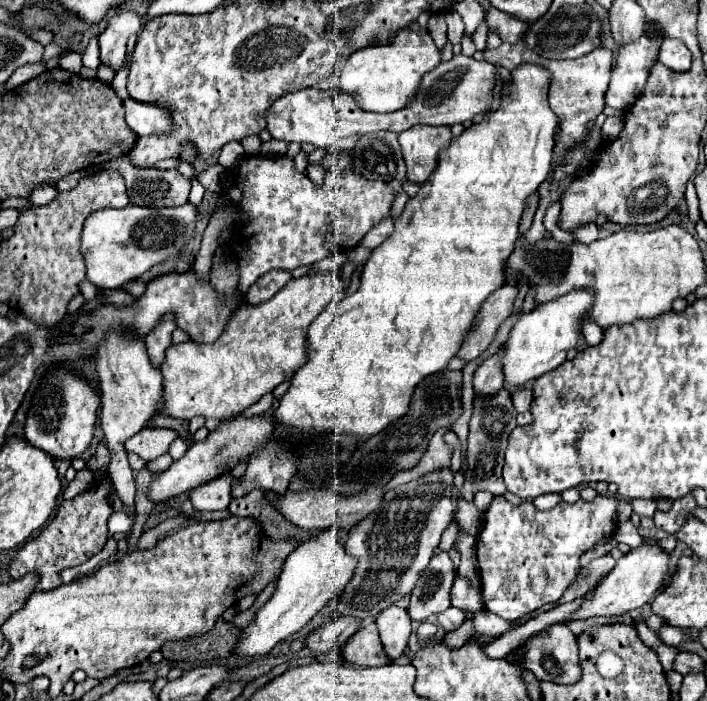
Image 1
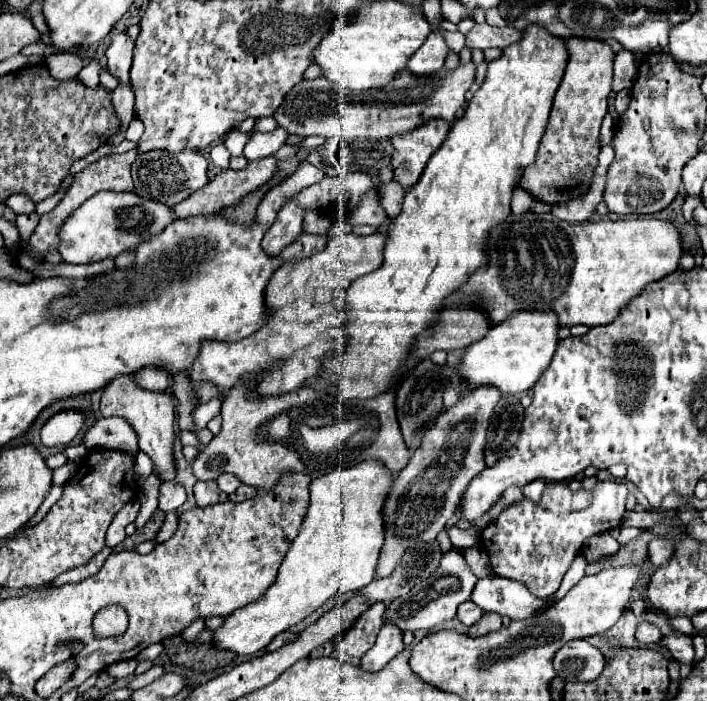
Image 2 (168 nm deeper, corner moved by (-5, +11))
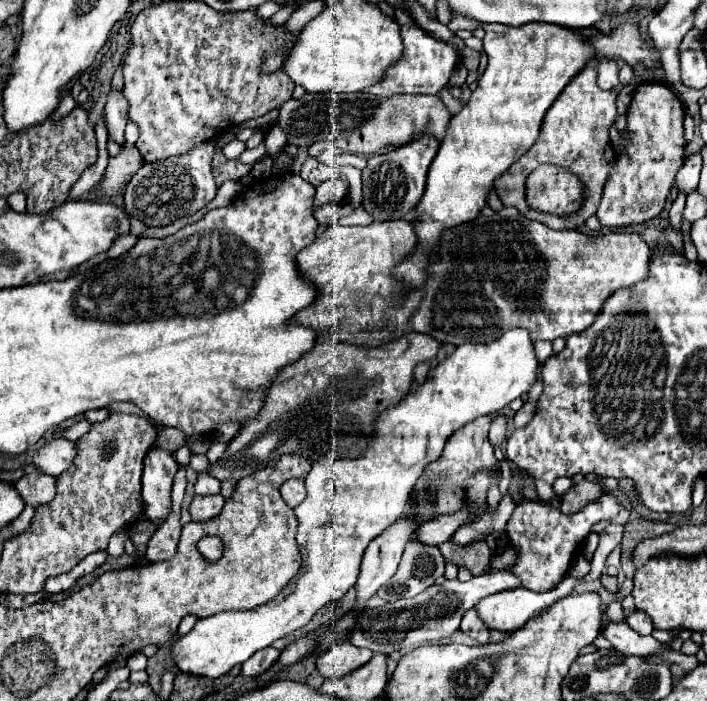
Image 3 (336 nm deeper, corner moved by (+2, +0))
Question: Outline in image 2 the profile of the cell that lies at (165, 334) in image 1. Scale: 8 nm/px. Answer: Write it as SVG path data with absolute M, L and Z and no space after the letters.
M147 365L147 367L143 367L141 371L139 371L139 377L137 377L137 383L141 385L141 387L145 387L145 389L151 389L151 391L165 391L169 385L171 385L171 381L169 381L169 373L167 373L167 369L155 369L153 365Z

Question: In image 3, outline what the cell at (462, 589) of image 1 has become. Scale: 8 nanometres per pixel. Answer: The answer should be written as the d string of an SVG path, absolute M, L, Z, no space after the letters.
M566 576L554 590L542 592L542 594L532 592L532 590L528 590L528 588L506 590L506 592L502 592L502 594L494 594L494 596L488 596L486 600L482 600L482 604L478 604L476 612L478 612L478 616L488 624L488 628L492 628L492 630L502 630L502 632L514 632L514 630L522 628L522 626L524 626L530 618L534 618L538 612L546 610L546 608L548 608L550 604L554 604L556 600L568 596L568 594L574 590L574 586L578 586L580 582L592 582L592 578L580 578L580 580L576 580L576 578L572 578L572 576Z

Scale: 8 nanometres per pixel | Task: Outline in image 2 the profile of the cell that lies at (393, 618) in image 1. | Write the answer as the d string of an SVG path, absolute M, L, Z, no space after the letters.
M385 621L381 631L379 631L379 637L377 637L375 645L369 649L369 653L363 655L361 667L367 669L367 671L383 669L403 649L405 649L403 631L397 625L393 625L391 621Z

